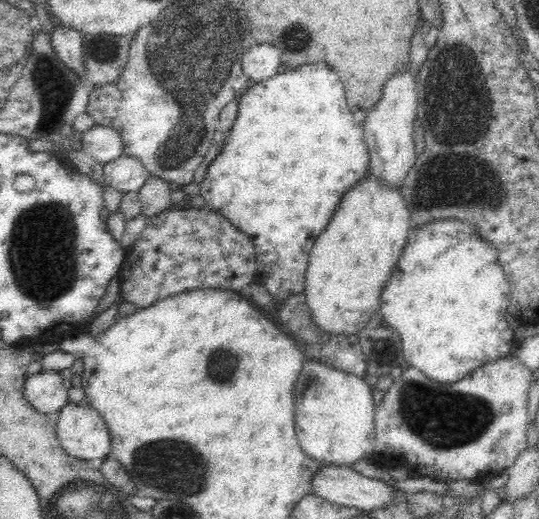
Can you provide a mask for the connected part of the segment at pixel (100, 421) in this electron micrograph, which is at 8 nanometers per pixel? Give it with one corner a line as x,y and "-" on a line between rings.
68,401
61,406
55,429
66,454
88,461
95,469
110,454
110,433
104,419
83,402

